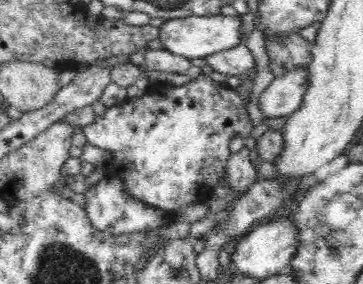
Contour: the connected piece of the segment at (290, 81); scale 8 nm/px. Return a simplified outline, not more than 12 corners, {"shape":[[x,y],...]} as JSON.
{"shape":[[308,67],[276,77],[259,97],[268,118],[289,117],[302,106]]}

